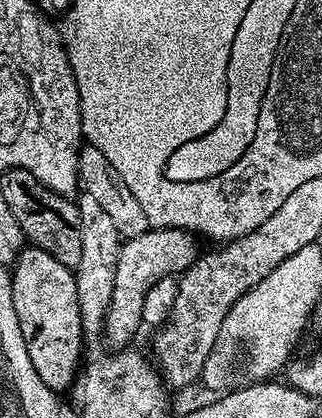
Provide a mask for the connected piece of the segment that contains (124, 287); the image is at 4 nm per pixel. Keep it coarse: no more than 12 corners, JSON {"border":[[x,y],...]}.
{"border":[[195,233],[123,240],[104,326],[113,347],[143,327],[152,285],[200,255]]}

